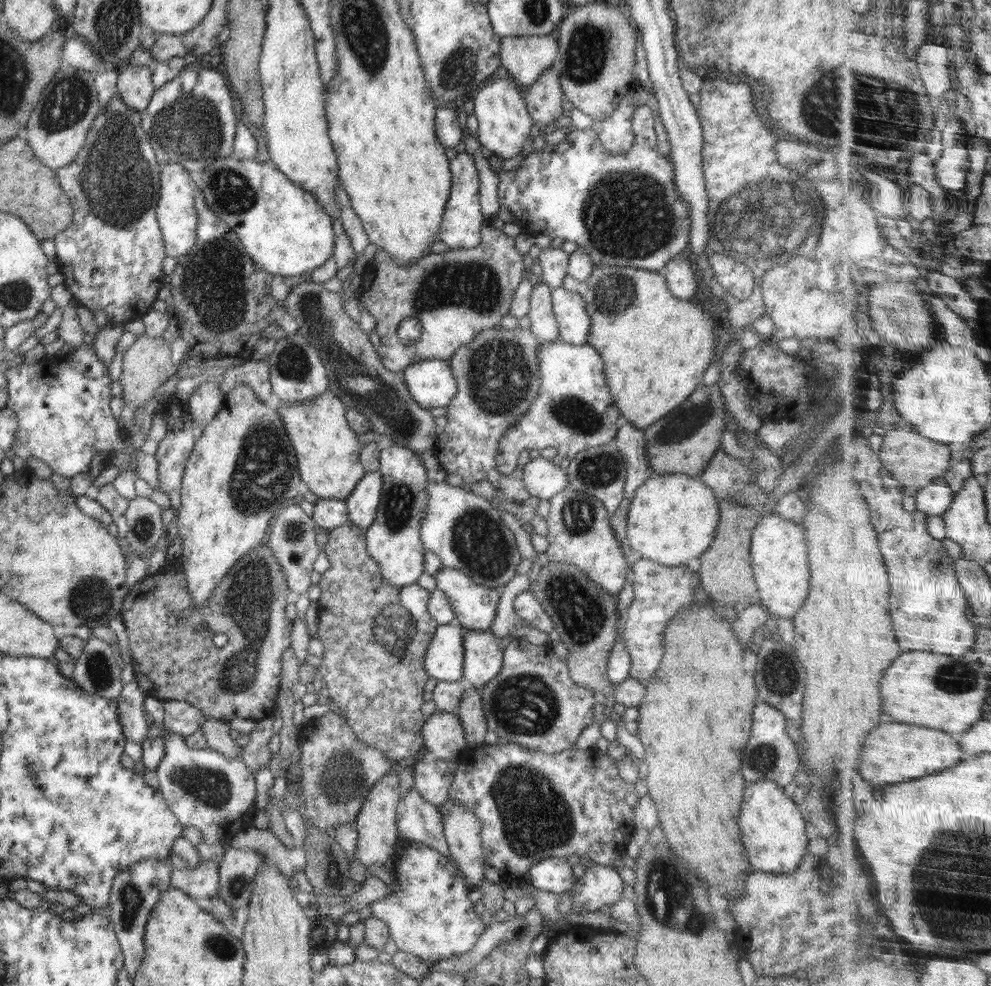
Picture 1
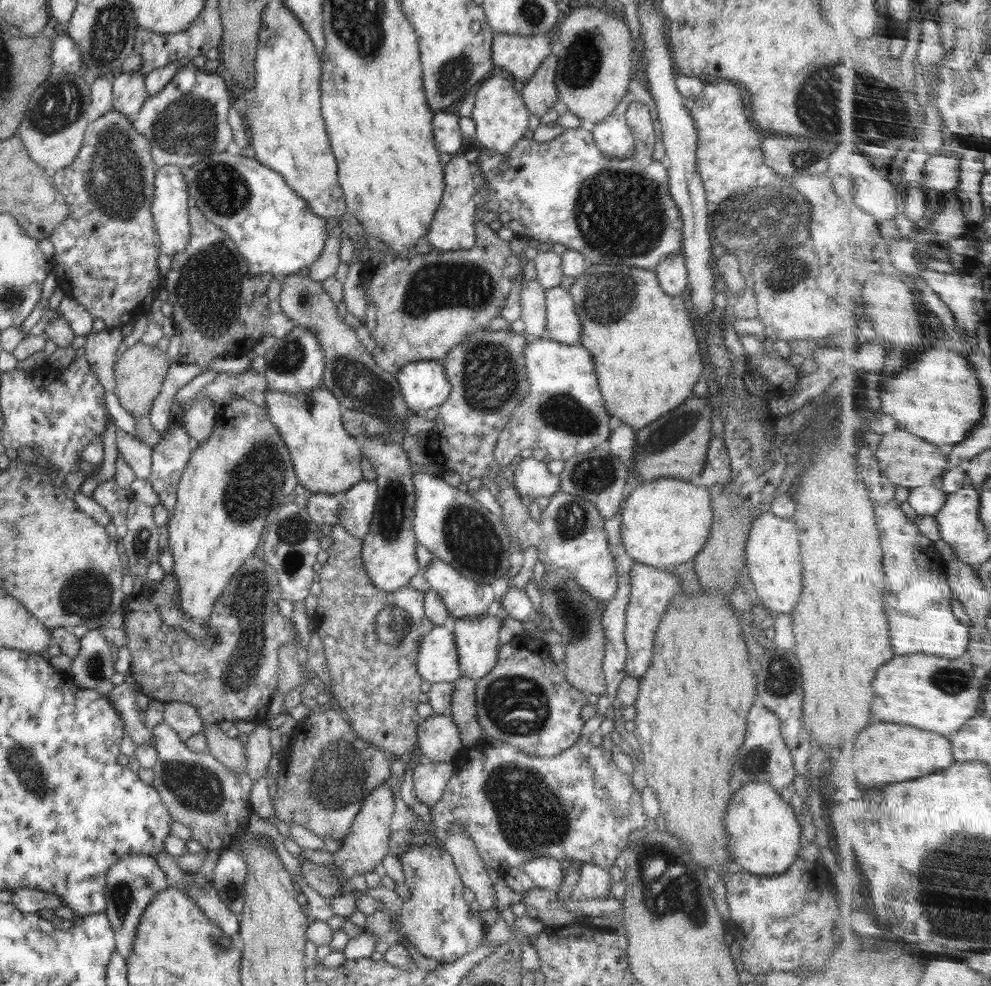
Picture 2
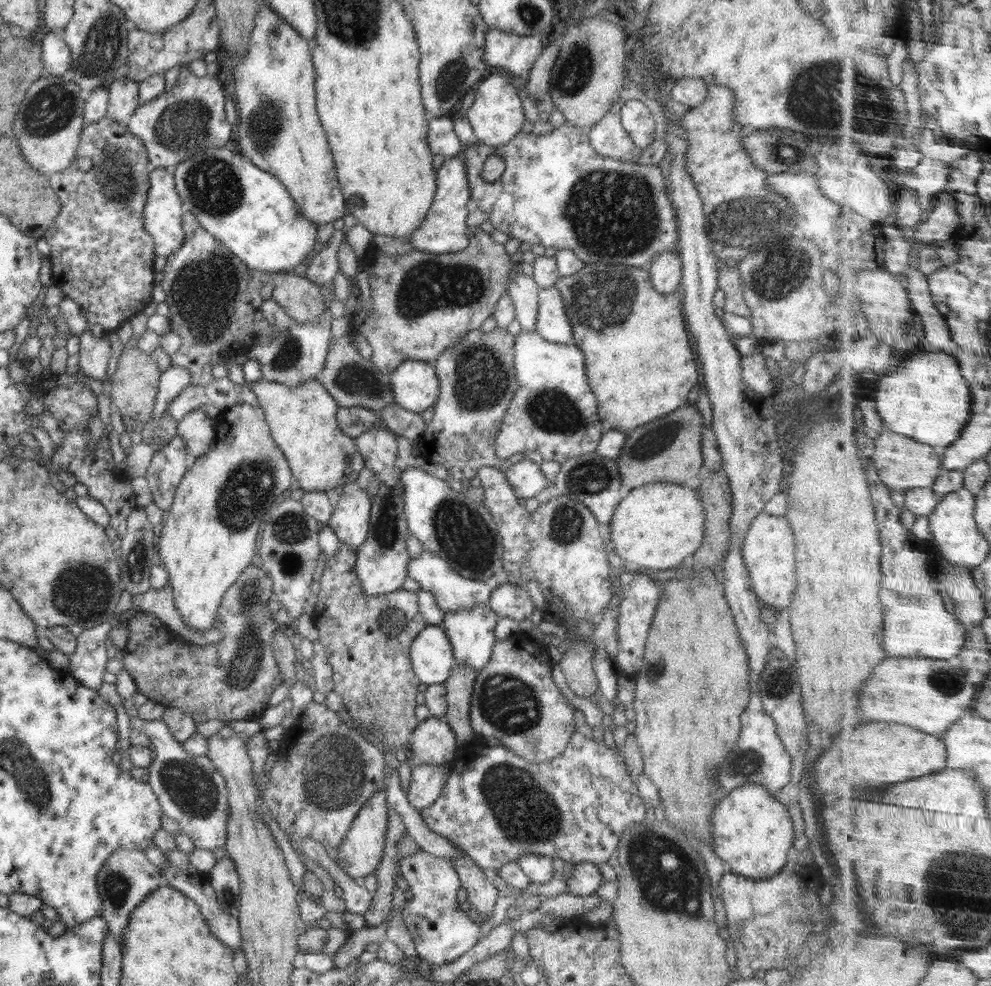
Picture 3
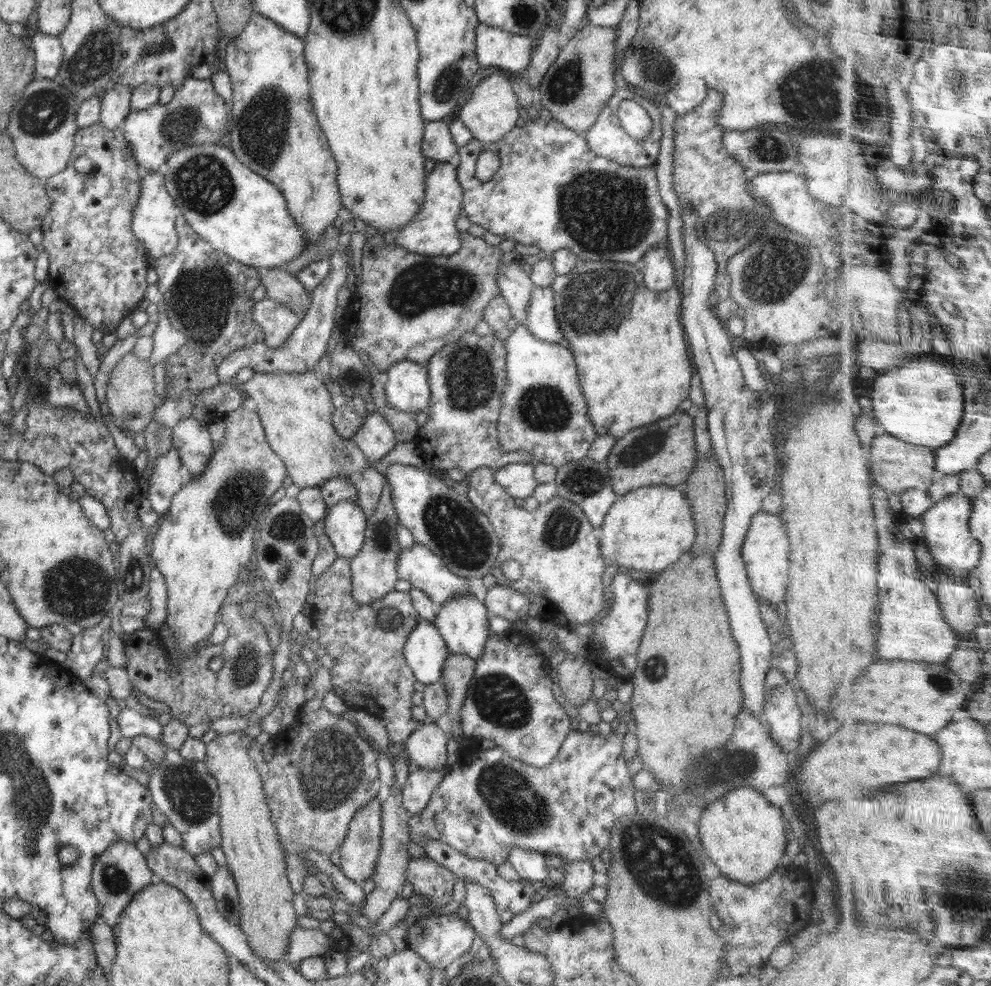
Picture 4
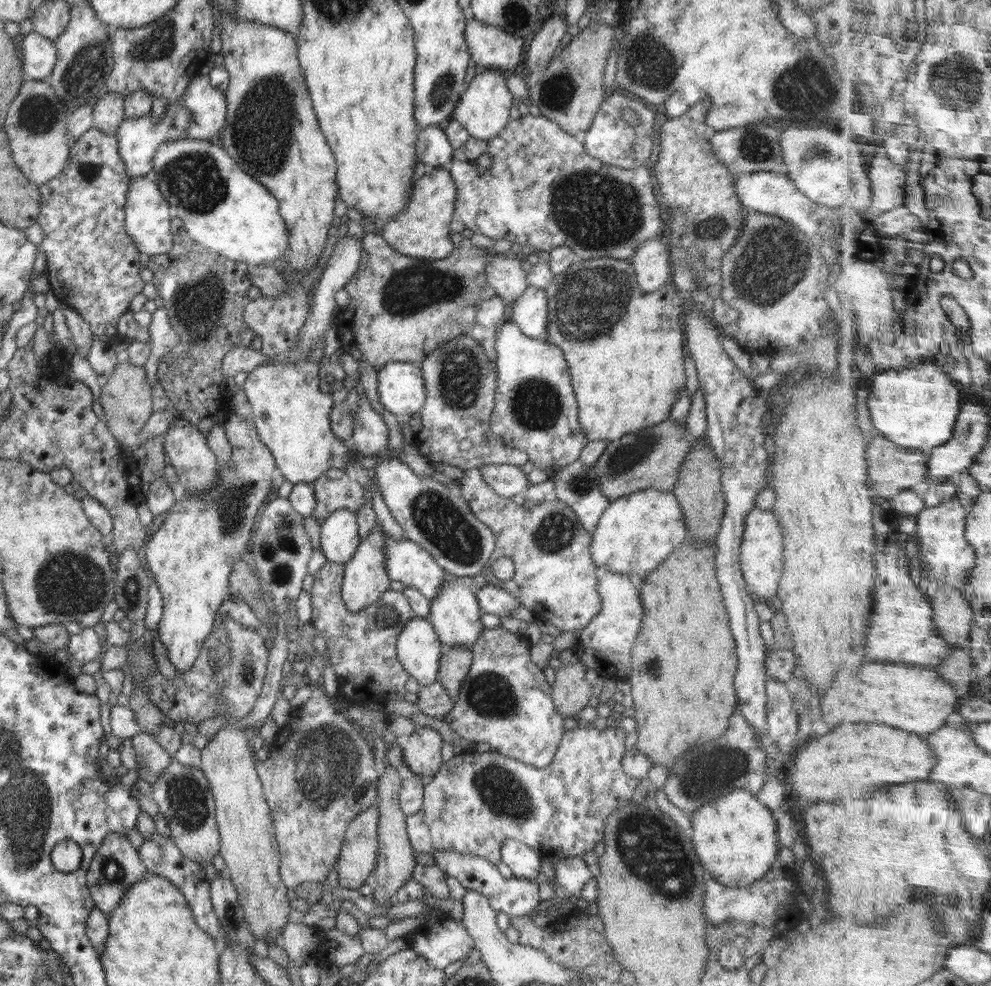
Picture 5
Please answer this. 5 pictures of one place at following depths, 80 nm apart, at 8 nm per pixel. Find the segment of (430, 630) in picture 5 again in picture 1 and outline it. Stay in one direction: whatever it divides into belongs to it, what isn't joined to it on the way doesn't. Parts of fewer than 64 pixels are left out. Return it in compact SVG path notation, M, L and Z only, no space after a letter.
M458 623L437 626L423 660L428 676L446 682L463 679L463 632Z

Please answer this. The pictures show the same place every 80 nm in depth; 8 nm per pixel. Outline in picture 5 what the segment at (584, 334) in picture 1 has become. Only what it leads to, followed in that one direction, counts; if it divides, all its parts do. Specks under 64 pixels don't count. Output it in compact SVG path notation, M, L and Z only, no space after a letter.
M527 286L527 289L516 299L514 304L508 304L509 322L518 325L520 331L528 338L544 340L548 334L548 300L545 289Z

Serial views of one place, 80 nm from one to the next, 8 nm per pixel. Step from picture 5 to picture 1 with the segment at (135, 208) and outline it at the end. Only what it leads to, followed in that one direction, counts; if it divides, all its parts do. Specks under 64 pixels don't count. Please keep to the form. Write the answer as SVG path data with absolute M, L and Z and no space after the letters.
M181 164L162 166L160 177L160 194L156 209L156 218L161 228L166 256L180 258L187 256L196 244L196 227L198 222L195 209L195 190L197 185Z

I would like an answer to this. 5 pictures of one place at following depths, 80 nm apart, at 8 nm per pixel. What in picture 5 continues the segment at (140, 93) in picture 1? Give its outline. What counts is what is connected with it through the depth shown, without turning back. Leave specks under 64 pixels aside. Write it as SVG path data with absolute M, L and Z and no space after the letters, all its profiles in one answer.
M106 92L93 109L93 127L104 134L115 134L125 119L124 94Z

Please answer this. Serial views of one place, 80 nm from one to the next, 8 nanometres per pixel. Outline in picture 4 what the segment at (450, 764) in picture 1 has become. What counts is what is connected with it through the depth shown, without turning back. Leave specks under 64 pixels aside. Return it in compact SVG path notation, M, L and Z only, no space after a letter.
M410 768L405 784L401 786L401 800L408 814L416 815L424 810L428 802L432 800L432 794L438 790L446 769Z

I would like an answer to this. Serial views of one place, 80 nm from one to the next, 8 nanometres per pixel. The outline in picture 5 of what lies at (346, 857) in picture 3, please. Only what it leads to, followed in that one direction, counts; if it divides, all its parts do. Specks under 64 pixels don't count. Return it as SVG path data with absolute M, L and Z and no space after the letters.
M374 804L360 812L344 837L337 859L339 886L359 889L376 867L378 858L378 808Z

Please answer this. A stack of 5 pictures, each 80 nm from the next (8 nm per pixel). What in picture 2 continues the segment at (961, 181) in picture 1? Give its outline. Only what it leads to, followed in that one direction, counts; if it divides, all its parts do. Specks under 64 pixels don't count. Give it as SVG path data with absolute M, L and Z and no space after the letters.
M946 154L933 155L925 166L923 185L930 190L952 191L960 186L962 178L962 155Z

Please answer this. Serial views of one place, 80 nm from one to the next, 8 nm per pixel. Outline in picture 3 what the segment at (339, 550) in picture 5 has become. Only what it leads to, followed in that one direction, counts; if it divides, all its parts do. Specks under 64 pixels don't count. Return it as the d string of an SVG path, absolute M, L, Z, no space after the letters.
M351 485L334 499L334 510L327 526L334 530L339 542L359 548L366 540L370 526L372 498L369 494Z

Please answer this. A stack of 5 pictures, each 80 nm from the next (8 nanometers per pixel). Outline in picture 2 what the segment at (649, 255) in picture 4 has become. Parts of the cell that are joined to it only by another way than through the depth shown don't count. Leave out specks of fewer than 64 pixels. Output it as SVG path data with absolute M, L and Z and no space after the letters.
M681 253L668 255L655 266L659 285L669 295L682 295L688 288L687 270L685 260Z

